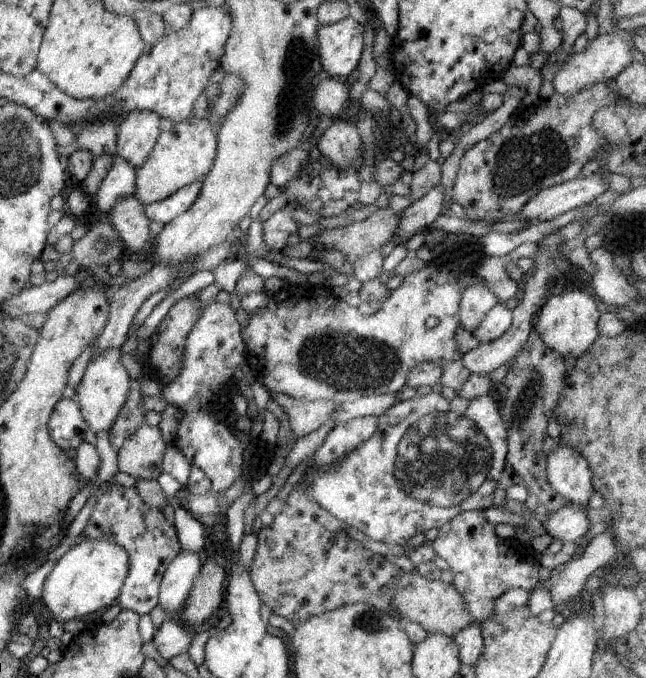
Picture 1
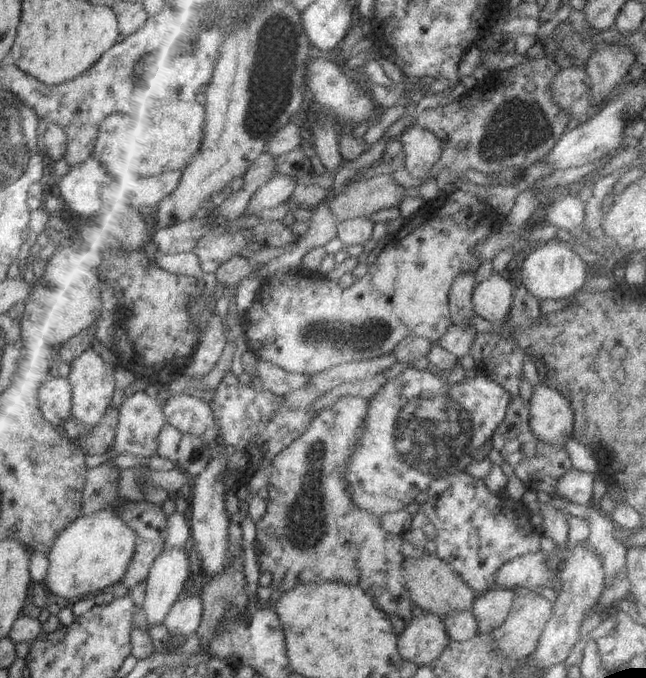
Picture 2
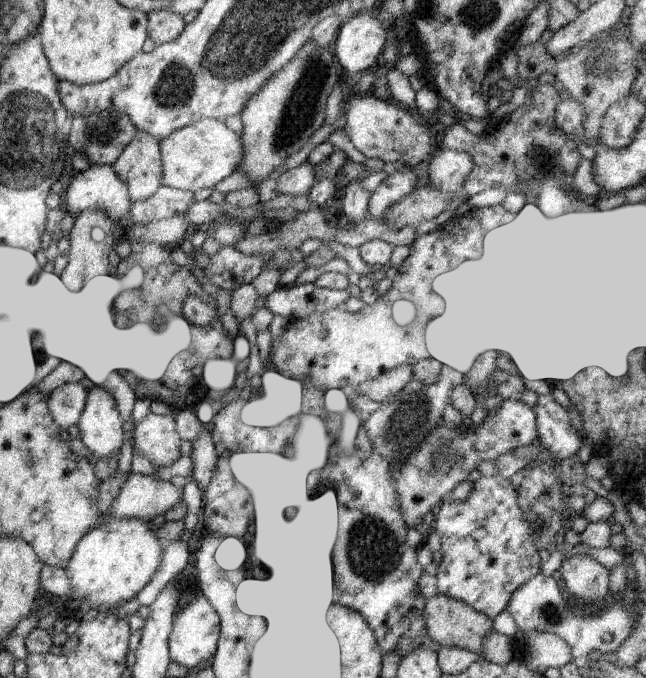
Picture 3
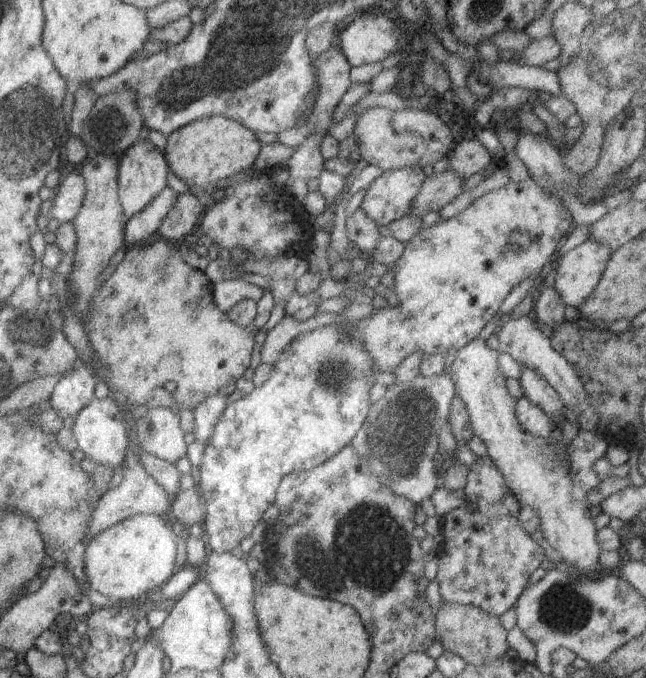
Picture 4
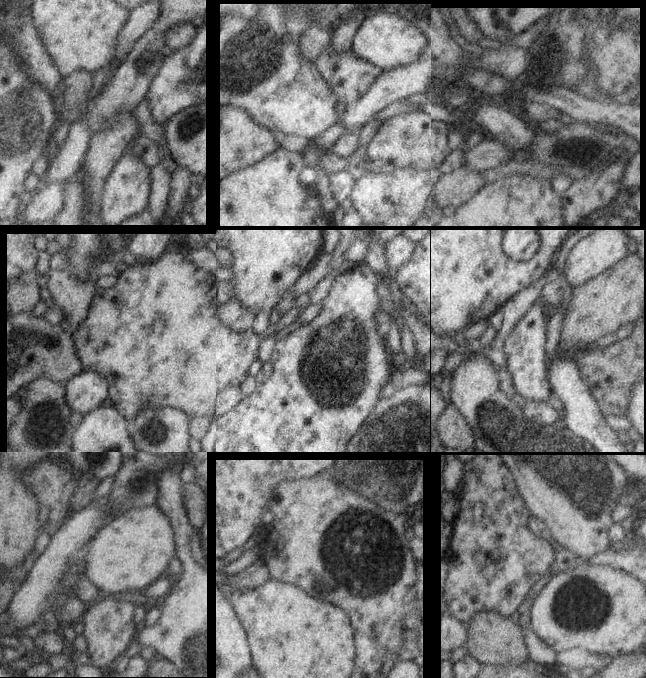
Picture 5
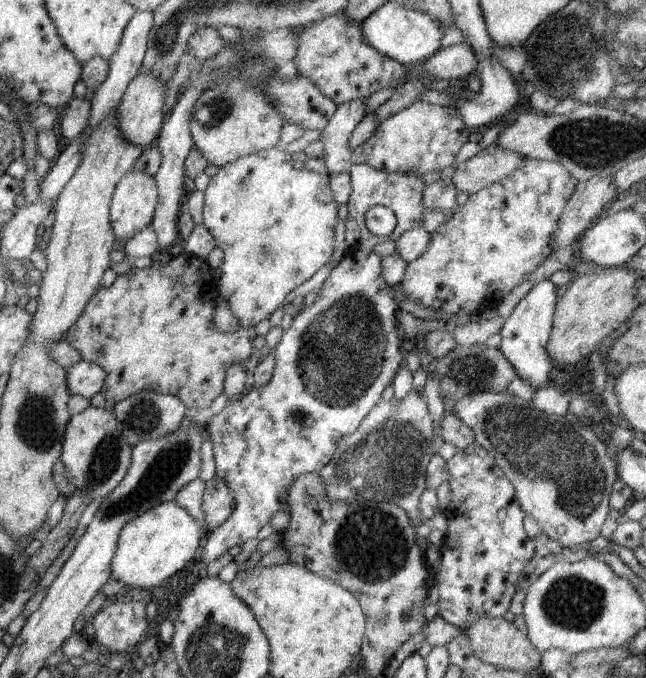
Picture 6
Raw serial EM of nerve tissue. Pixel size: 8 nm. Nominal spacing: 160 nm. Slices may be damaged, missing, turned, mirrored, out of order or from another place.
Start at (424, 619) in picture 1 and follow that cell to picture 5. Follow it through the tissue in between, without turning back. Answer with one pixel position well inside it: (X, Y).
(494, 641)

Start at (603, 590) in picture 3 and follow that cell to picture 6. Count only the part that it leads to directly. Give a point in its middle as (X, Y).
(563, 477)

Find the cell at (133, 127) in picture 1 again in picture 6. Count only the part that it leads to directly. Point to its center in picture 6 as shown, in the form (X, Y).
(132, 210)

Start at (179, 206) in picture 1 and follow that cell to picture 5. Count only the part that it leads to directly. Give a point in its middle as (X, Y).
(150, 244)

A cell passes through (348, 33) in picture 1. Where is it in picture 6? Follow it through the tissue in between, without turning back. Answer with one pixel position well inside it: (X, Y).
(410, 37)

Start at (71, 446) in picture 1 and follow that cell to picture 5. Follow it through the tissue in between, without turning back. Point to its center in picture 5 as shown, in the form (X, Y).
(85, 392)

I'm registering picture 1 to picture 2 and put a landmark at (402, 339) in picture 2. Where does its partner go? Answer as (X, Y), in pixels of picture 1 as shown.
(415, 365)

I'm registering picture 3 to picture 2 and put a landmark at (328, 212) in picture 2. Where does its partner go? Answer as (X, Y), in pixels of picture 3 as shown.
(346, 236)

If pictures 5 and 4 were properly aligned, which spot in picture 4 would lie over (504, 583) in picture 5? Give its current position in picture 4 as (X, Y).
(494, 581)

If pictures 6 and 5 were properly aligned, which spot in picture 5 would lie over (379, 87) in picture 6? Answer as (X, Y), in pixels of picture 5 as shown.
(383, 91)

